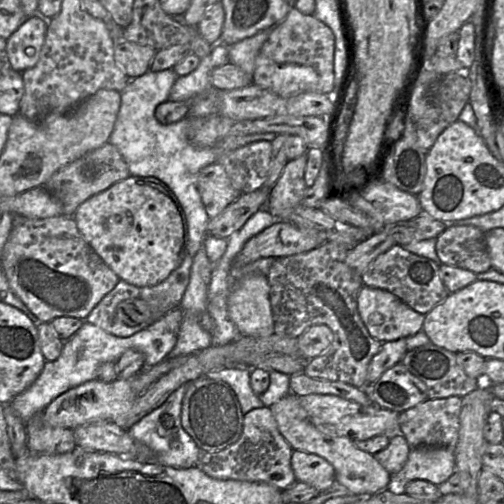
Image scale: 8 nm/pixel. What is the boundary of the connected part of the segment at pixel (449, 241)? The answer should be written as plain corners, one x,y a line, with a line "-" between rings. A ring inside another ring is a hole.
451,225
437,238
435,249
442,264
475,274
492,269
485,233
472,225

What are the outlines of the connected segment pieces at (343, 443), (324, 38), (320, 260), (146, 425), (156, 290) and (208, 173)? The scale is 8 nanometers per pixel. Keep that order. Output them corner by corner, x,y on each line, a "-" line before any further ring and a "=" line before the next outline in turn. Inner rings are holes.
289,393
271,407
277,427
293,450
300,450
326,459
335,469
336,483
356,495
369,497
393,484
393,476
379,463
373,454
359,449
348,437
331,437
320,432
300,402
300,396
=
293,7
287,16
270,30
268,39
261,47
255,59
253,83
284,98
304,92
332,93
335,88
334,50
333,31
314,15
303,14
=
325,242
319,247
291,256
277,258
268,273
269,298
274,332
298,338
313,325
327,325
334,334
330,347
306,362
304,373
312,378
341,381
365,388
372,358
382,342
373,338
358,312
358,294
363,287
362,275
351,268
346,257
355,246
=
187,384
179,386
160,406
128,429
129,435
149,450
152,462
179,469
198,465
202,451
181,425
181,406
186,389
=
185,253
179,267
163,282
154,286
140,287
140,298
146,301
150,308
150,318
145,323
147,326
163,317
169,310
180,306
190,281
193,258
=
219,163
210,164
200,171
198,190
210,219
242,194
233,187
225,168

